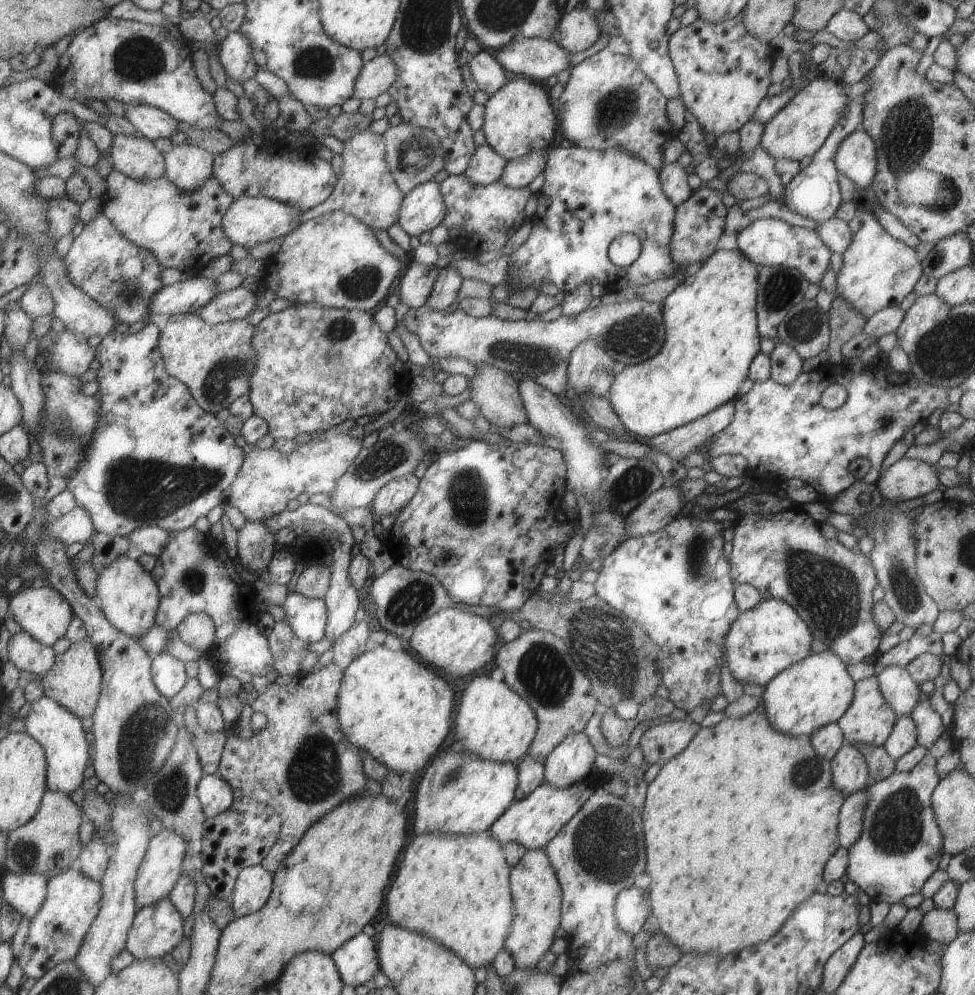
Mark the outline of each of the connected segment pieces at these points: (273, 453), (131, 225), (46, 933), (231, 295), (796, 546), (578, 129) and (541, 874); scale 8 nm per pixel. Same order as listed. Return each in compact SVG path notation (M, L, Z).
M333 427L327 429L326 431L321 431L320 433L317 433L316 436L314 436L314 438L312 438L312 440L310 440L309 442L306 442L306 444L302 444L302 446L296 446L295 450L292 453L280 453L278 450L275 449L252 450L250 453L246 454L245 460L243 461L242 467L239 471L239 476L234 480L234 483L232 484L231 494L228 498L228 504L240 509L240 512L242 513L242 515L244 515L246 521L264 522L264 520L268 520L272 516L280 514L280 512L283 512L287 508L288 502L290 502L290 500L296 499L297 496L302 493L306 493L306 495L308 496L324 494L327 497L329 497L329 501L330 497L332 497L335 494L339 479L348 471L348 468L353 464L353 461L356 459L356 456L358 456L358 454L363 450L362 439L363 438L352 438L349 432L338 432L338 430L336 430L336 428Z
M113 170L107 178L103 214L133 244L152 252L165 269L184 268L196 274L235 246L224 232L223 219L234 198L211 175L196 191L184 191L166 176L140 181Z
M76 865L47 880L47 896L42 907L31 919L29 934L17 957L25 977L40 979L56 964L77 956L84 938L98 917L103 889L101 882L85 876Z
M239 288L218 293L200 311L196 311L206 323L216 325L246 319L251 313L259 308L254 292Z
M780 512L772 516L742 515L734 524L734 548L730 554L731 578L736 583L754 586L763 599L778 598L790 604L807 623L812 637L824 643L844 664L857 664L875 655L883 636L873 618L876 604L873 591L879 584L868 555L848 550L838 540L822 536L820 526L806 512Z
M612 36L608 46L570 68L570 79L558 98L562 136L576 147L604 151L625 147L659 172L665 166L663 145L672 137L667 99L629 58L624 38Z
M526 849L522 859L510 870L514 898L514 919L505 948L512 954L516 969L534 969L551 950L554 934L561 927L563 893L556 872L543 849Z

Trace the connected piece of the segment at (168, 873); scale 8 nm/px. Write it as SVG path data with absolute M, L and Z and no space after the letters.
M164 829L157 836L153 836L135 881L137 909L152 905L171 894L172 888L183 874L183 863L186 856L187 843L174 830Z

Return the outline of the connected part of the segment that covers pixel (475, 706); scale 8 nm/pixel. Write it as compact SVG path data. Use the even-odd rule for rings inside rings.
M483 675L472 678L456 710L456 740L463 742L466 751L488 761L518 762L529 752L537 734L538 722L533 708L504 680L496 682Z

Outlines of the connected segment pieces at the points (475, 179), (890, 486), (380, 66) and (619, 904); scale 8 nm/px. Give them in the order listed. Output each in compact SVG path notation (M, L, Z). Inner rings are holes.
M485 143L473 153L465 176L474 185L487 186L500 181L507 165L508 161Z
M903 457L882 472L876 486L884 499L902 503L940 489L938 476L935 464Z
M385 53L366 61L355 85L354 97L361 101L376 99L399 78L399 68Z
M640 888L624 890L617 898L615 916L622 931L639 933L650 916L644 892Z

